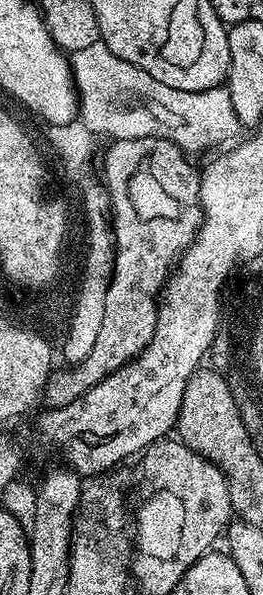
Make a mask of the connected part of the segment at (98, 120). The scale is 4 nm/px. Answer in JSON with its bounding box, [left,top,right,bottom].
[71,40,242,152]

